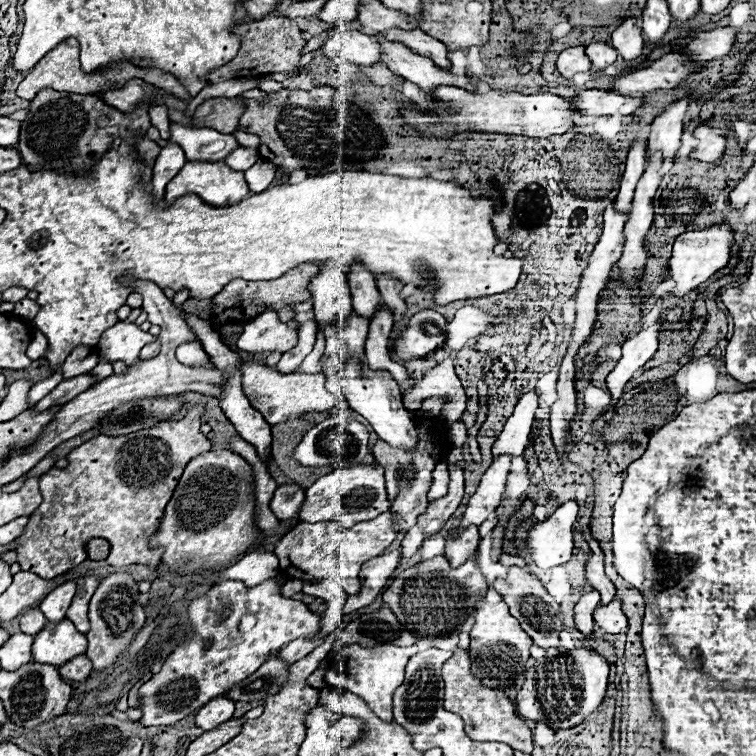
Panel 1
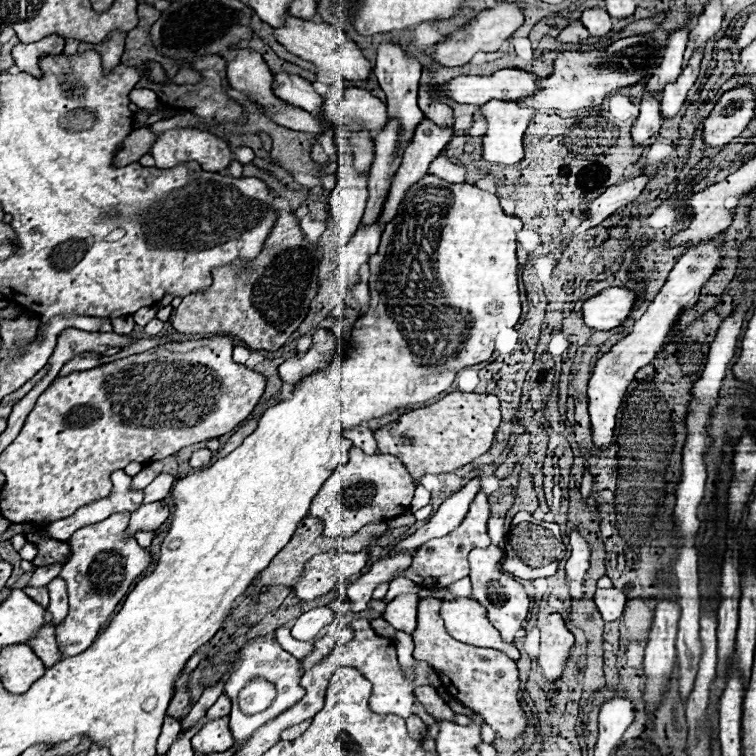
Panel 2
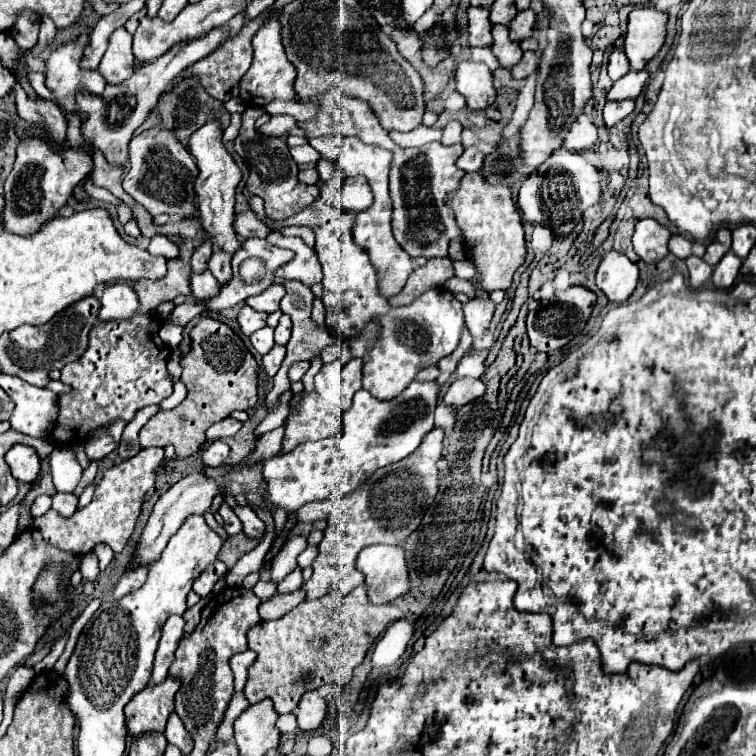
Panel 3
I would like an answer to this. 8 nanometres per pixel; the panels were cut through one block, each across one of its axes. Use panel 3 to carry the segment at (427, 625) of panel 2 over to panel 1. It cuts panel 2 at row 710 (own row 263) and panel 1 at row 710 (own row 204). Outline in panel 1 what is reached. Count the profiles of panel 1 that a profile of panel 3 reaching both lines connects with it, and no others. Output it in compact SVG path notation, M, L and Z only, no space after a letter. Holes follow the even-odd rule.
M456 648L454 656L446 662L442 668L442 676L446 682L446 694L444 694L444 706L446 710L458 714L466 724L466 734L472 740L480 742L502 742L512 746L514 750L532 752L532 734L528 724L516 714L512 700L506 696L504 690L486 688L480 684L476 676L470 674L470 658L468 650Z

